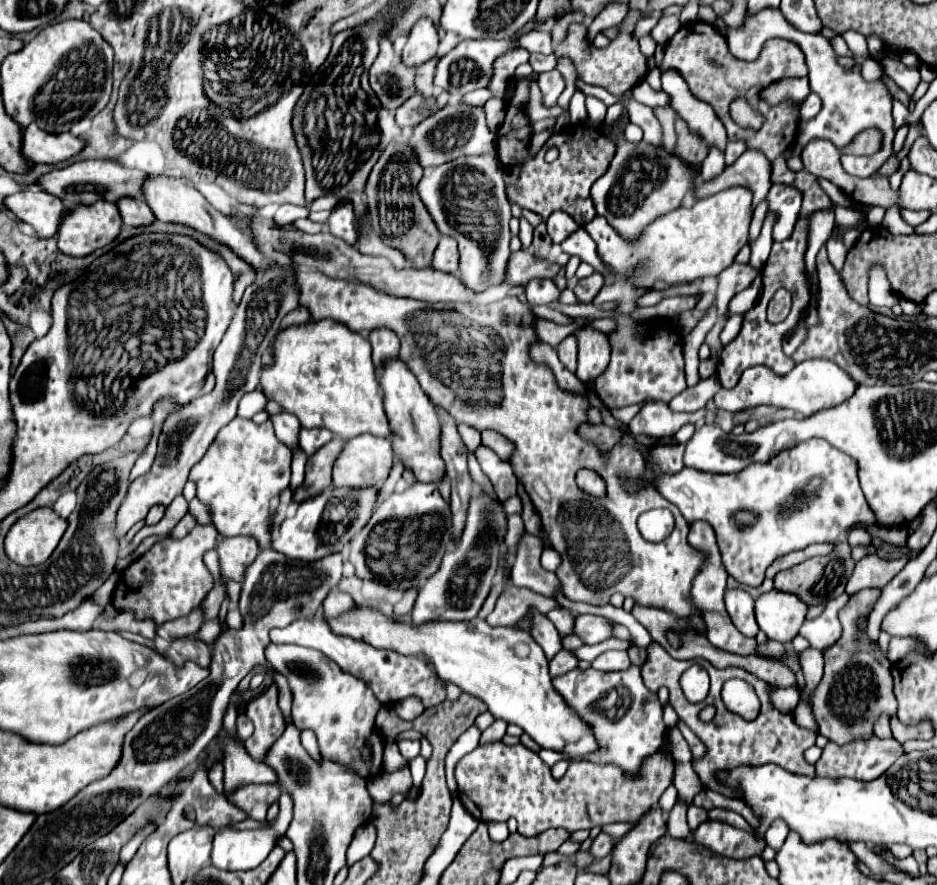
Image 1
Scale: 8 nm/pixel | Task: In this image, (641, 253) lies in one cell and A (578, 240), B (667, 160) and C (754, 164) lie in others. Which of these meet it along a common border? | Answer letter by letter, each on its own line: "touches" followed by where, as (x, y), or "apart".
A: touches (597, 250)
B: touches (641, 230)
C: touches (729, 188)

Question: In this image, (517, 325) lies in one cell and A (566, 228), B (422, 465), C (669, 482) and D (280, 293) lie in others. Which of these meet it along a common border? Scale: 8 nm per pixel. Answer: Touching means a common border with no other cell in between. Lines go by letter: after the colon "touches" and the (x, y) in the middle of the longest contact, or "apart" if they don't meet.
A: apart
B: touches (416, 380)
C: touches (673, 505)
D: touches (296, 287)

